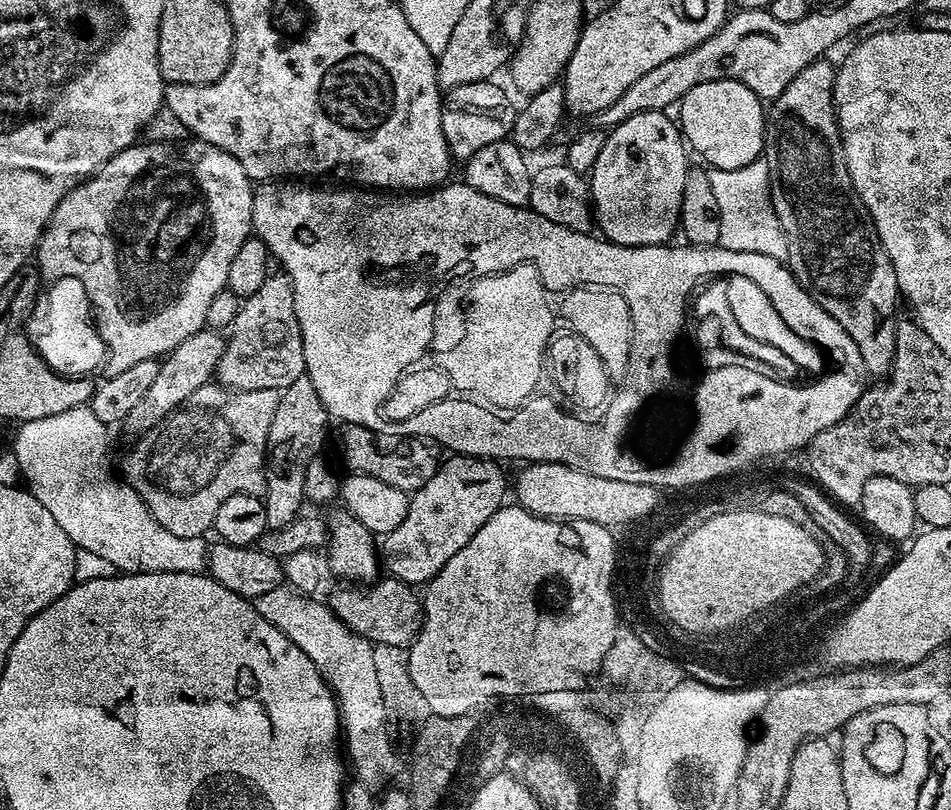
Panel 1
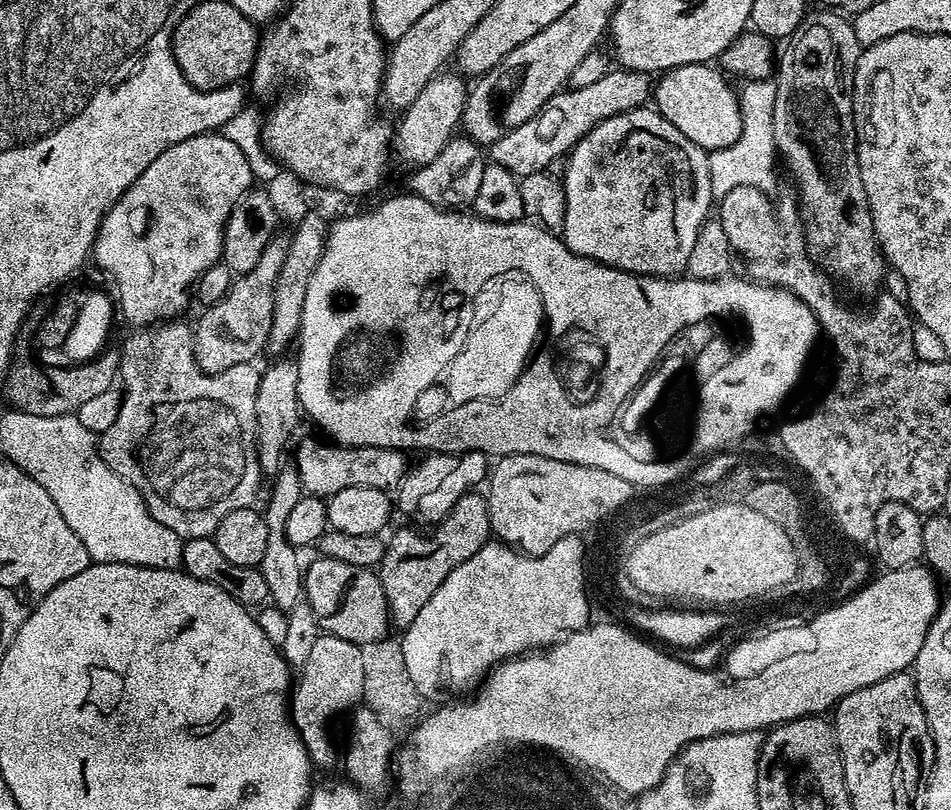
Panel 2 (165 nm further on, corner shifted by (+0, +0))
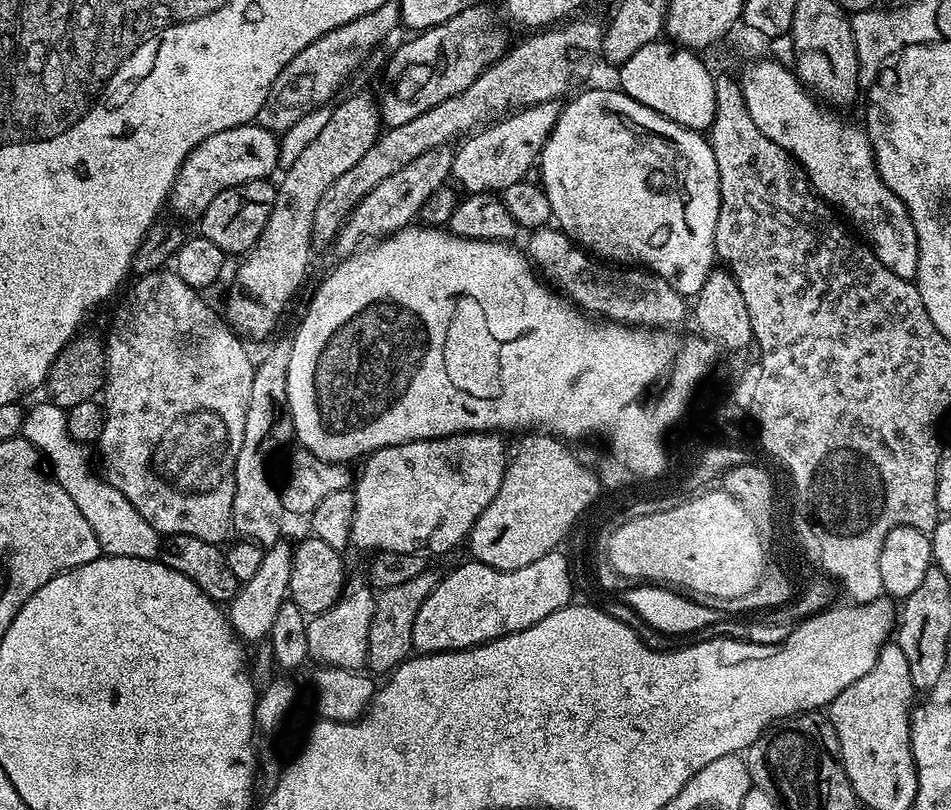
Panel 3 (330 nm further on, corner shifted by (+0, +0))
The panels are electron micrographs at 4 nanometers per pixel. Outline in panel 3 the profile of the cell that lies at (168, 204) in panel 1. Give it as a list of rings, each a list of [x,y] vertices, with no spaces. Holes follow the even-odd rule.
[[[258,122],[234,126],[230,130],[222,130],[218,134],[210,134],[188,155],[187,162],[180,167],[179,174],[172,187],[170,208],[177,212],[181,221],[199,221],[201,214],[210,206],[217,194],[222,194],[230,186],[238,186],[242,182],[263,180],[271,177],[276,163],[280,160],[280,144],[277,133],[262,127]]]

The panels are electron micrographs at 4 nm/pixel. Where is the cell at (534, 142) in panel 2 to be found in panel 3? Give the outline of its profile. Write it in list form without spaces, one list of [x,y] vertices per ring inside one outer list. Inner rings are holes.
[[[560,100],[532,104],[471,133],[459,145],[461,148],[455,149],[451,179],[457,180],[455,183],[461,189],[464,187],[463,191],[468,194],[474,192],[500,194],[506,186],[514,186],[514,182],[525,179],[529,175],[528,171],[531,168],[533,171],[534,165],[539,161],[540,151],[558,122],[561,107]]]

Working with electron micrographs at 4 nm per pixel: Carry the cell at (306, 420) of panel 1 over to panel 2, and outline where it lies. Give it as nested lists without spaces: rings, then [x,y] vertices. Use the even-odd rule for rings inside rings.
[[[288,466],[276,473],[271,481],[272,493],[268,496],[268,505],[262,508],[266,522],[266,554],[262,554],[259,569],[262,578],[266,578],[266,590],[269,601],[281,608],[281,613],[287,614],[295,604],[301,603],[304,595],[304,581],[302,579],[301,553],[286,538],[286,522],[290,519],[290,510],[305,495],[303,486],[296,473],[295,467]]]

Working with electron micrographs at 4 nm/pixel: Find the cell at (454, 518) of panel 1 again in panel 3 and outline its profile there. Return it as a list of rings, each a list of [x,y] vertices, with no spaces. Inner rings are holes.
[[[432,570],[418,574],[418,578],[410,578],[410,582],[402,582],[402,586],[390,586],[376,596],[374,618],[370,618],[370,634],[368,635],[367,667],[373,673],[391,673],[398,665],[413,655],[412,635],[414,634],[414,618],[418,618],[418,610],[422,610],[422,602],[436,588],[438,576]]]

